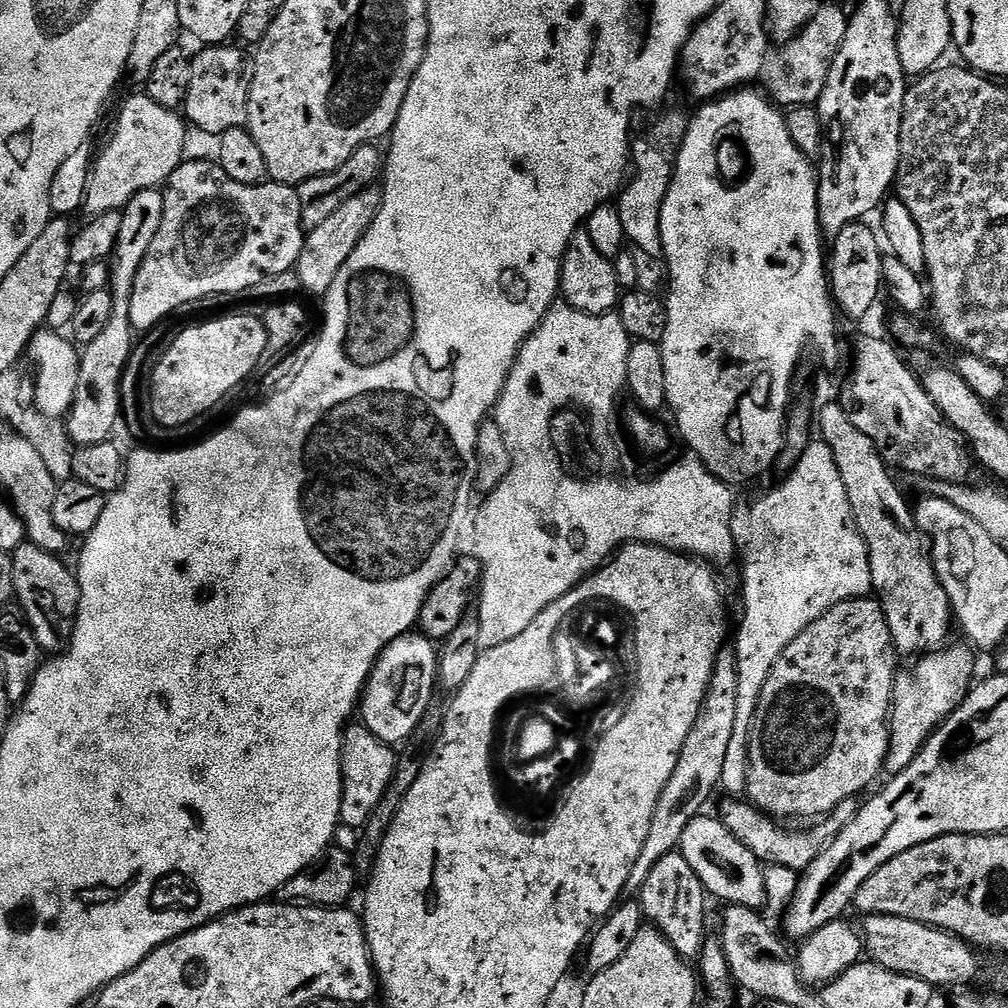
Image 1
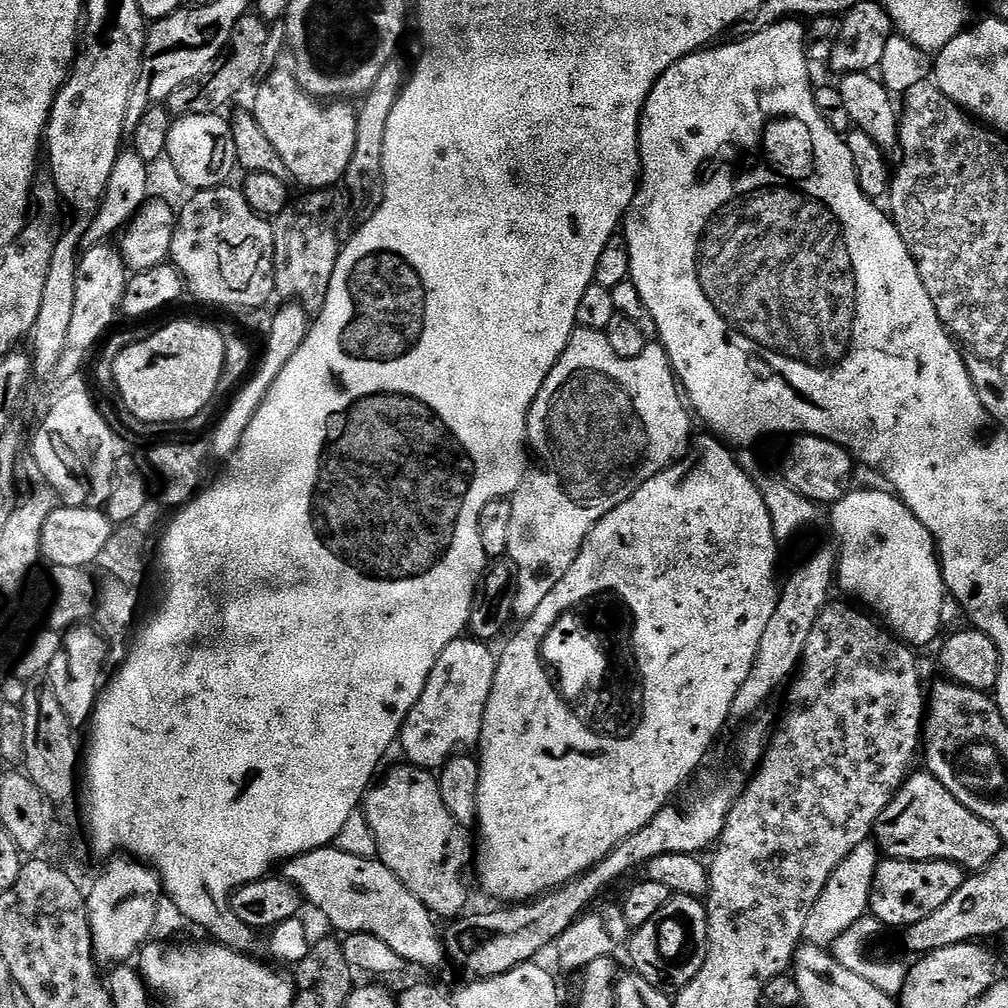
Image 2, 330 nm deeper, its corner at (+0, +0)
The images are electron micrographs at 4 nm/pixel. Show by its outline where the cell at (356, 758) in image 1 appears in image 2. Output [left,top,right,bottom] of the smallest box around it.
[362,767,468,917]

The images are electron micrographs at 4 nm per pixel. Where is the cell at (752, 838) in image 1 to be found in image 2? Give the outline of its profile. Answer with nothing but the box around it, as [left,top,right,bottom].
[874,774,1000,873]

